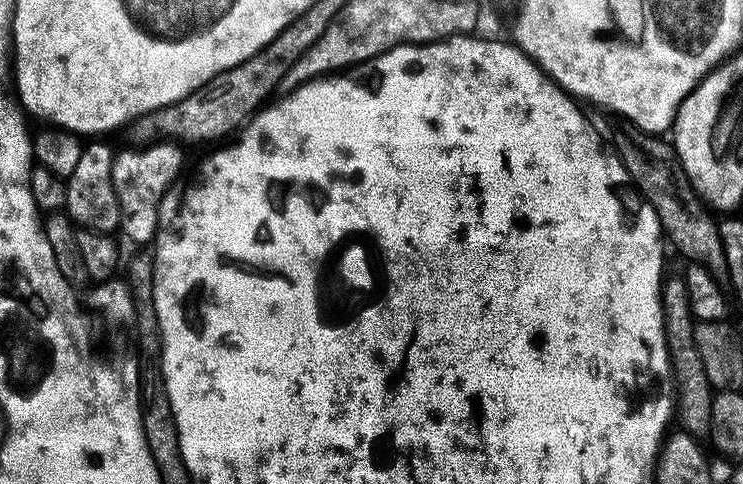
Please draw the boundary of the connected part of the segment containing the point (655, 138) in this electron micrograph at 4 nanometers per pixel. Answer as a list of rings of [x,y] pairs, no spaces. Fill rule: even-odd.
[[[639,130],[629,133],[629,136],[620,140],[619,158],[628,171],[628,179],[655,210],[656,217],[660,219],[660,231],[666,237],[667,243],[671,247],[673,244],[685,256],[685,261],[702,264],[713,274],[723,273],[726,269],[726,258],[722,250],[720,227],[715,219],[712,221],[712,216],[708,213],[711,211],[692,189],[688,175],[684,173],[684,167],[676,157],[675,147],[656,134]]]

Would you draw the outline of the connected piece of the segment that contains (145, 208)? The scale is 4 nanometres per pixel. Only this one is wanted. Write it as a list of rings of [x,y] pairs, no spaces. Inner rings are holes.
[[[152,142],[147,146],[140,146],[144,148],[128,148],[125,152],[122,150],[116,152],[116,161],[114,162],[114,166],[112,167],[112,177],[114,178],[114,186],[116,193],[118,194],[118,200],[120,202],[120,227],[119,231],[121,233],[124,232],[124,236],[128,240],[133,240],[136,244],[148,244],[151,245],[153,241],[156,239],[157,232],[160,231],[162,227],[162,221],[160,221],[160,203],[164,200],[164,195],[168,192],[168,187],[171,186],[172,183],[175,182],[176,179],[180,176],[180,171],[184,168],[184,152],[179,143],[176,142]]]

